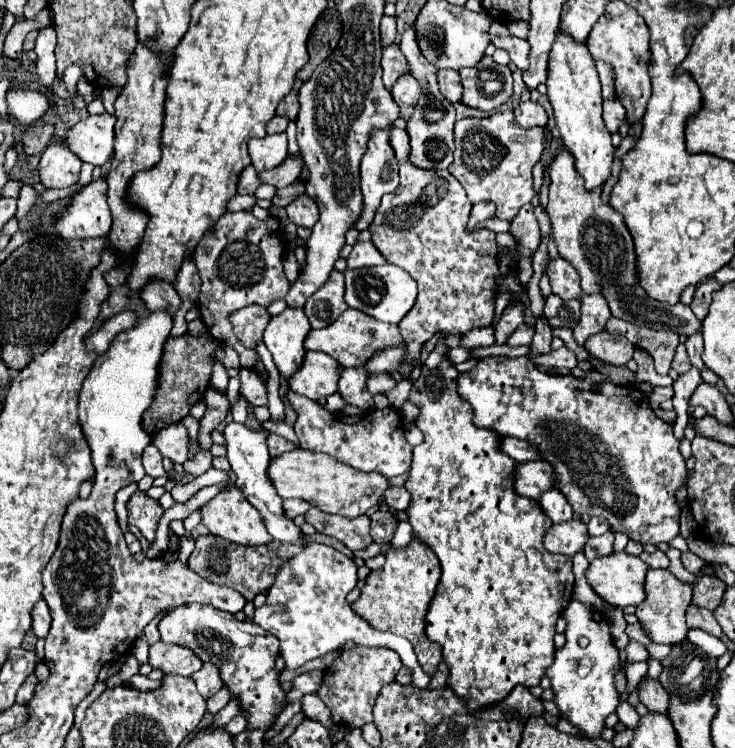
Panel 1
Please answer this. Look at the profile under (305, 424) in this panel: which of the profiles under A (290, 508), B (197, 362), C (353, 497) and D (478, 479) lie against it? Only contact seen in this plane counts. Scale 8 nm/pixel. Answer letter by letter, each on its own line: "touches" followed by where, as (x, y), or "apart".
A: apart
B: apart
C: touches (343, 462)
D: touches (411, 458)

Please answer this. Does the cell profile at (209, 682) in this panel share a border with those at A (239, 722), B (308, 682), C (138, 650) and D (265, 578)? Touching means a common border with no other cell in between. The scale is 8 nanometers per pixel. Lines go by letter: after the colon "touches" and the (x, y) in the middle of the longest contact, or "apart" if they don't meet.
A: apart
B: apart
C: apart
D: apart

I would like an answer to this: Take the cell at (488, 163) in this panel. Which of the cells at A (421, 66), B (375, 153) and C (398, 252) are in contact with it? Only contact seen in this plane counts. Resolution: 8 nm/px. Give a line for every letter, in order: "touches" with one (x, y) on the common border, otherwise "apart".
A: touches (453, 143)
B: apart
C: touches (461, 186)

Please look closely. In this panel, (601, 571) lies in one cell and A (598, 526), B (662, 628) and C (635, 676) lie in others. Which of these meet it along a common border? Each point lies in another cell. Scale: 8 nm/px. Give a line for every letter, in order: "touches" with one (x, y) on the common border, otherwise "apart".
A: apart
B: touches (644, 588)
C: apart

